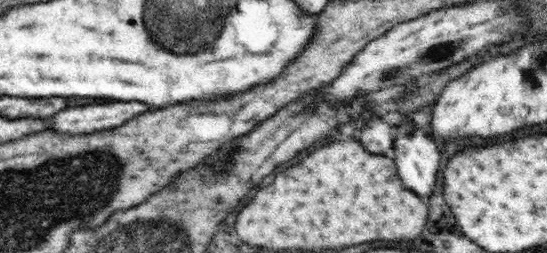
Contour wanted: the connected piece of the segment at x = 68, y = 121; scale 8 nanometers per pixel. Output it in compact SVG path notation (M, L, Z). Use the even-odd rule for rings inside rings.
M125 101L67 107L65 111L59 111L55 117L51 117L51 129L69 135L113 129L133 119L135 115L145 113L147 109L149 107L143 103L125 103Z

